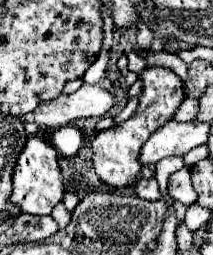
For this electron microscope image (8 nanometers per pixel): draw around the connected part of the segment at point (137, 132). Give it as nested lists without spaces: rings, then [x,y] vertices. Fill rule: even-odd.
[[[161,66],[145,68],[141,74],[141,80],[143,80],[143,92],[139,96],[139,106],[137,106],[135,114],[119,126],[97,132],[95,140],[91,142],[95,172],[107,186],[113,186],[113,188],[127,188],[127,186],[135,184],[135,180],[143,168],[139,162],[141,146],[149,140],[149,136],[153,132],[157,132],[163,124],[167,124],[173,118],[173,114],[185,100],[181,78],[167,68],[161,68]]]

